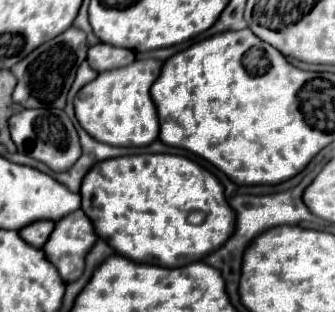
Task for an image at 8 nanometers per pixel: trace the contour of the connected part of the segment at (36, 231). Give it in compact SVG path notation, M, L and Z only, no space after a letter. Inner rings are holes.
M38 221L38 223L30 223L28 227L20 229L20 235L26 243L30 243L32 247L42 247L46 243L46 239L50 237L50 231L54 229L54 223L50 221Z

